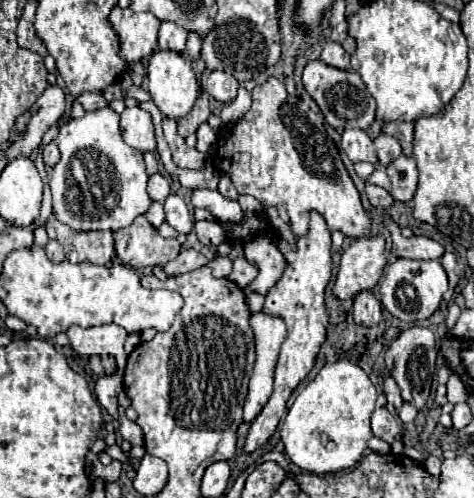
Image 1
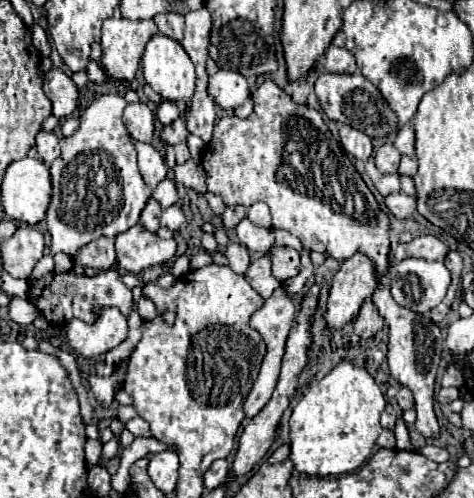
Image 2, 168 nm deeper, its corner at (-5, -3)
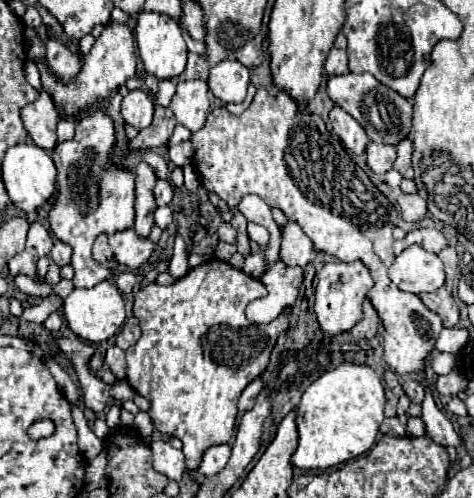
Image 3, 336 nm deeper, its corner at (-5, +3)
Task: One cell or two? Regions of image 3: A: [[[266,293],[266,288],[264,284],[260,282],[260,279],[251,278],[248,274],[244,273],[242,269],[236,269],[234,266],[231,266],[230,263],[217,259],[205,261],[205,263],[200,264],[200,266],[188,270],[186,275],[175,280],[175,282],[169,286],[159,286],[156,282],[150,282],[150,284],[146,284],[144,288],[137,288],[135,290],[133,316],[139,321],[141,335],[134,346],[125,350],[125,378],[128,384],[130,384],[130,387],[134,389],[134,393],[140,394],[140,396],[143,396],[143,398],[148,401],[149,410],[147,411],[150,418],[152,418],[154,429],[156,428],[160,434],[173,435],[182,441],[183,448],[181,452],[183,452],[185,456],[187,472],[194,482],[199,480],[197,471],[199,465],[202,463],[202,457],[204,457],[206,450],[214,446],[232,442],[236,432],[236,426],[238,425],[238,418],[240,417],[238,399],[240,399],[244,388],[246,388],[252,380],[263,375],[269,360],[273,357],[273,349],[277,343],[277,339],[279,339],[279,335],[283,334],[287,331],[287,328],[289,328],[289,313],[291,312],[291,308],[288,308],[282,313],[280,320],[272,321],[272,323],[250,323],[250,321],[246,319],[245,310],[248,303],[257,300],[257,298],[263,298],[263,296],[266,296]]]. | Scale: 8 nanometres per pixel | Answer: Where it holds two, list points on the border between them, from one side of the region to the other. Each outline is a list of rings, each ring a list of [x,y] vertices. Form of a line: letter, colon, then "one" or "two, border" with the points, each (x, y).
A: one

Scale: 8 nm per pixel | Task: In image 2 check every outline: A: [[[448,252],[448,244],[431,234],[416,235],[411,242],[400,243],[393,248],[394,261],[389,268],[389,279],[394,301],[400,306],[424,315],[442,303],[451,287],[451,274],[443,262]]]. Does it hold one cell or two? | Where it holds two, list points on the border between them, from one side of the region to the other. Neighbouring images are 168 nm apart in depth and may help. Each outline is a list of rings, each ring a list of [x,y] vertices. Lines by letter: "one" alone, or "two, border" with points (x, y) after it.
A: two, border (394, 261), (400, 261), (405, 257), (411, 256), (442, 261)

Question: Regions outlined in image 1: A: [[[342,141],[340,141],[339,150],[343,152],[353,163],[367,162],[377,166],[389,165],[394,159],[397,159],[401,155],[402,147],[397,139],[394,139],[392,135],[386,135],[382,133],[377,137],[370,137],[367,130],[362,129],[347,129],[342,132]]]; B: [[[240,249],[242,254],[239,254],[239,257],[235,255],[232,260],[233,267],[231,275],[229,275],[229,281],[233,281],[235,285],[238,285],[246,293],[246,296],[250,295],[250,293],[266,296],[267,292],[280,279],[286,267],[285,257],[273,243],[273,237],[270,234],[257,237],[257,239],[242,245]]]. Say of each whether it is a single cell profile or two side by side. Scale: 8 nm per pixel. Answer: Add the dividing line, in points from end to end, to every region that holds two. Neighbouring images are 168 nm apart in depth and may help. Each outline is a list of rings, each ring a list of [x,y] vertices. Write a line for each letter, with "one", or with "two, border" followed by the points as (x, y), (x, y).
A: two, border (372, 138), (372, 145), (378, 158), (378, 165)
B: two, border (242, 253), (255, 265), (257, 270), (256, 276), (242, 290)

